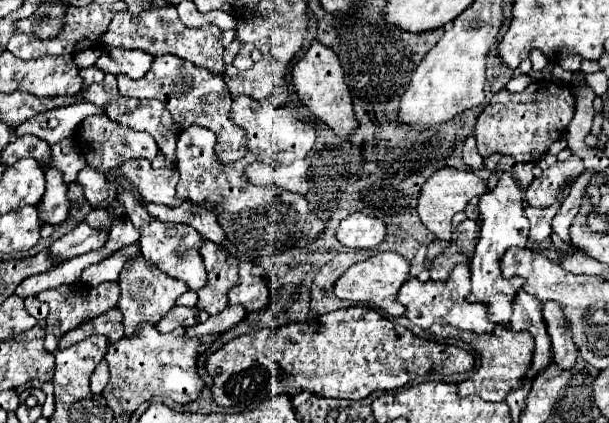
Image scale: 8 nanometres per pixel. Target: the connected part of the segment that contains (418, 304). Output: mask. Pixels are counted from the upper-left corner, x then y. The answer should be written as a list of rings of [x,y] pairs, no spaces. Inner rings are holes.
[[[459,263],[453,271],[449,281],[443,285],[441,281],[427,281],[421,283],[415,277],[409,277],[405,285],[399,289],[397,299],[407,307],[407,319],[421,327],[429,329],[433,323],[438,322],[442,325],[451,325],[457,329],[477,331],[477,333],[491,333],[495,329],[495,323],[489,321],[489,305],[487,303],[469,303],[465,297],[469,295],[469,267],[465,263]],[[449,287],[449,289],[447,289]]]

